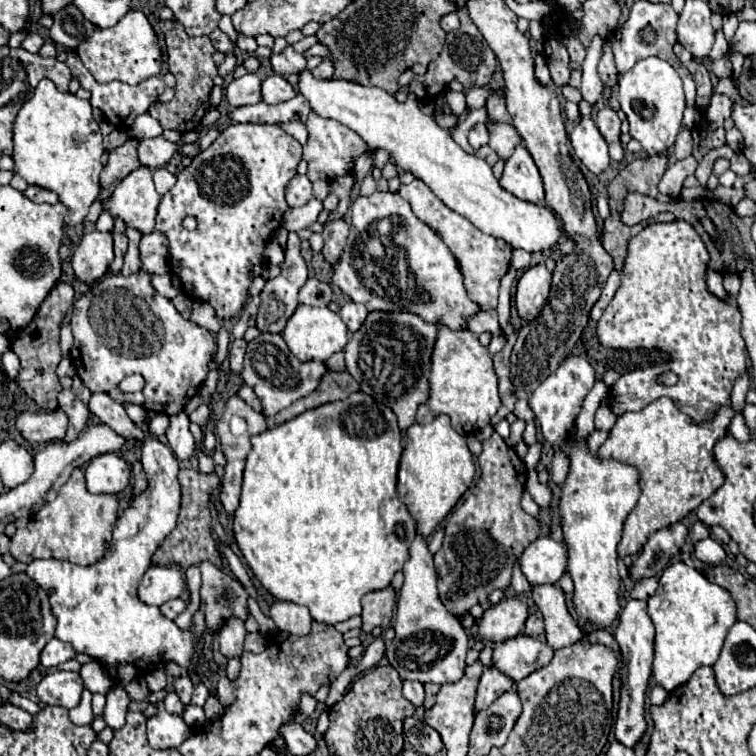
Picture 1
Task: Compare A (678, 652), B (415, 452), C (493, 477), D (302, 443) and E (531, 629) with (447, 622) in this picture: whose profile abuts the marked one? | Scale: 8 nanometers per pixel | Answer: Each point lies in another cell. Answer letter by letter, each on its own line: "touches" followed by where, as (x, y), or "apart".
A: apart
B: touches (422, 534)
C: touches (438, 593)
D: touches (407, 550)
E: apart

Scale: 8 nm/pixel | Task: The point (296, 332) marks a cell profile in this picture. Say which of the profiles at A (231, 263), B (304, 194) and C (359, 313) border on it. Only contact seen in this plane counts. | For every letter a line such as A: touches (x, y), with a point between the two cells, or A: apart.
A: apart
B: apart
C: touches (344, 322)

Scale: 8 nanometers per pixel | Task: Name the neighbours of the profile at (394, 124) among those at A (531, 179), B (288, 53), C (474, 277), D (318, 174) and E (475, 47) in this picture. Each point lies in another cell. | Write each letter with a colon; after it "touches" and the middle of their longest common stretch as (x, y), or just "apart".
A: touches (517, 196)
B: touches (298, 72)
C: touches (462, 215)
D: touches (344, 126)
E: touches (413, 93)

